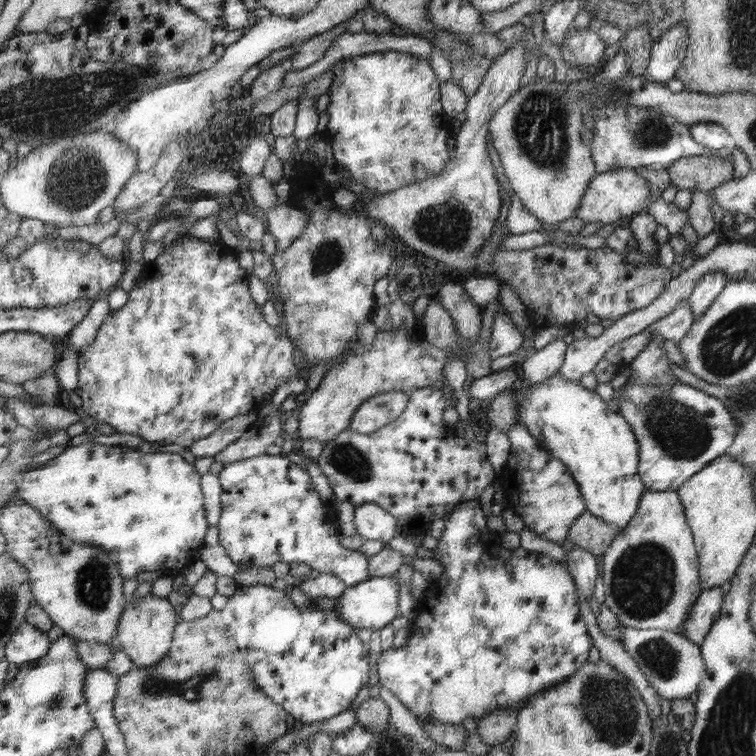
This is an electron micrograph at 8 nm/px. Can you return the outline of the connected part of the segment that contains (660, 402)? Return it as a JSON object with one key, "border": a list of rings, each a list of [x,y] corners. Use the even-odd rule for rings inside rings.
{"border":[[[628,381],[616,411],[632,426],[640,445],[637,472],[650,491],[677,491],[712,460],[726,454],[738,432],[730,408],[722,400],[685,383],[642,385]]]}

